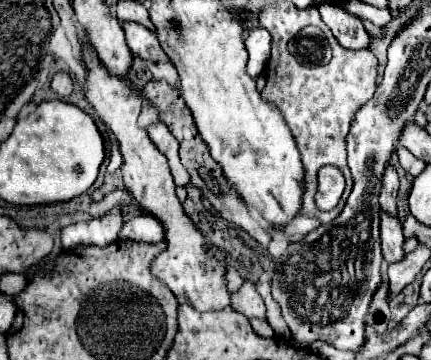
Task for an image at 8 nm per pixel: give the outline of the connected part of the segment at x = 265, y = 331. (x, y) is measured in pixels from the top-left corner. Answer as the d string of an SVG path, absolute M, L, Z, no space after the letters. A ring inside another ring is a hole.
M252 318L250 324L252 324L252 328L254 328L256 334L260 334L264 338L274 338L274 330L270 328L270 324L268 324L266 318Z

